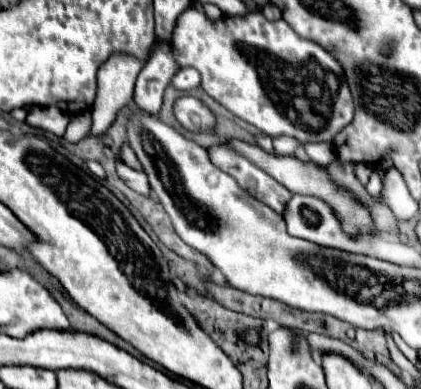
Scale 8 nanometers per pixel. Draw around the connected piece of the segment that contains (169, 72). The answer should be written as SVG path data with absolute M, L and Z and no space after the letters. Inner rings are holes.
M160 43L150 55L146 69L142 69L138 75L134 89L134 103L146 113L152 115L158 113L158 109L162 107L164 89L170 85L176 73L178 73L178 63L172 57L170 45Z

